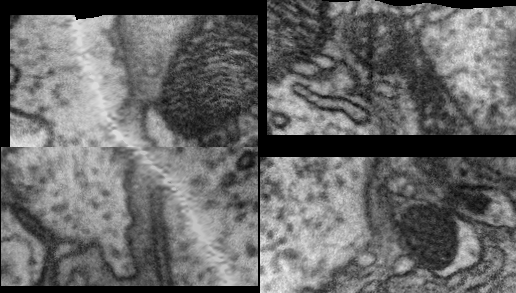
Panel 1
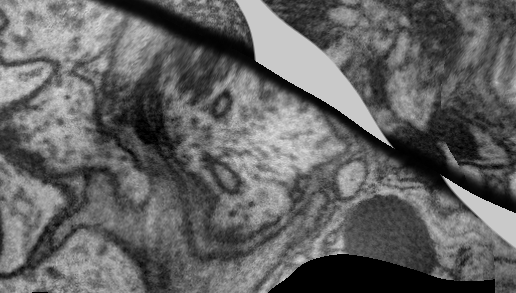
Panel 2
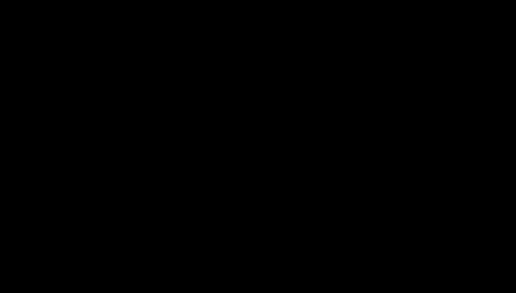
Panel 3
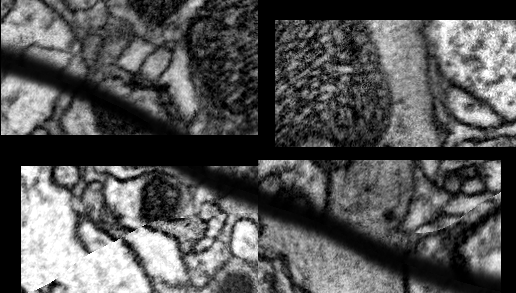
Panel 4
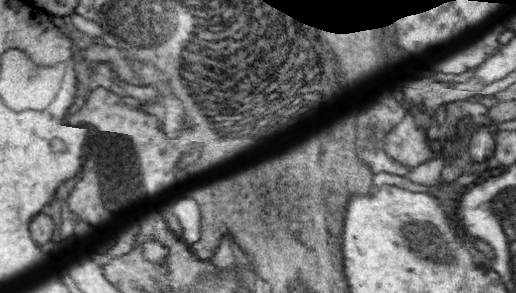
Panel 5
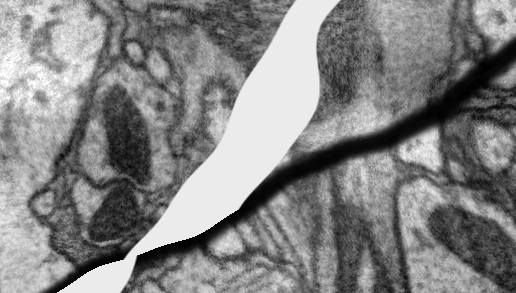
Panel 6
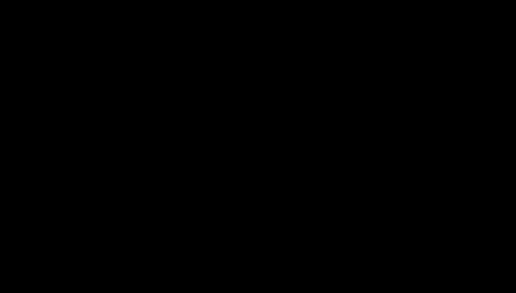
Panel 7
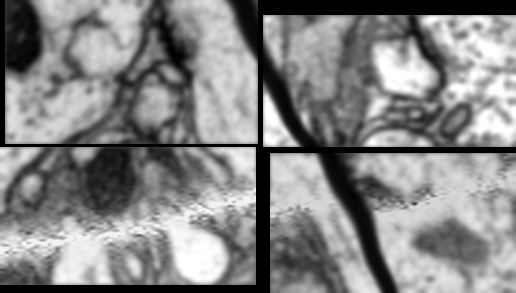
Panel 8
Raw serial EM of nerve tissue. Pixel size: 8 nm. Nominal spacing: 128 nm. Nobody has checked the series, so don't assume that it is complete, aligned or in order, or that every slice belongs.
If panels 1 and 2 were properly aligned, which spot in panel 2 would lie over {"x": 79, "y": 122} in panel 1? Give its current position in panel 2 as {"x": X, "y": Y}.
{"x": 67, "y": 71}

